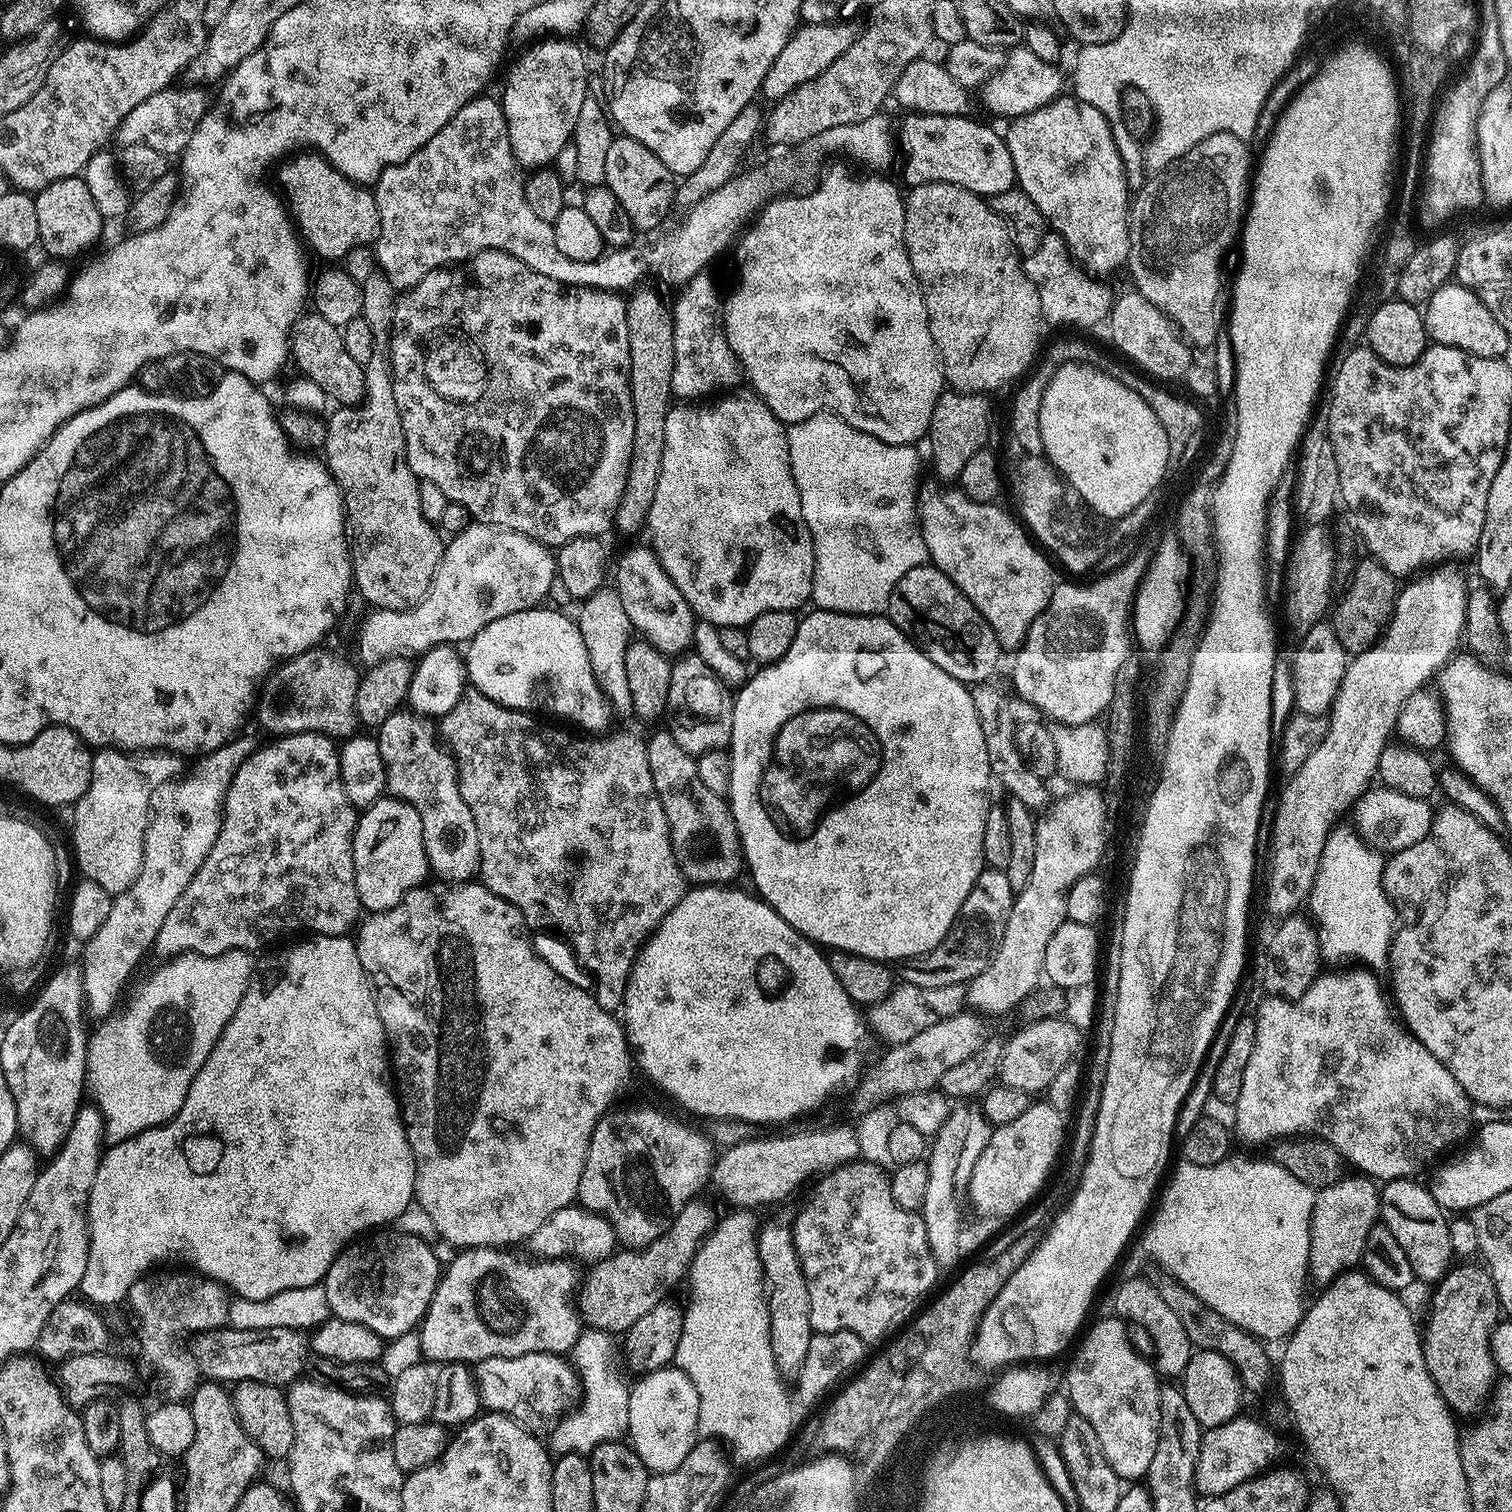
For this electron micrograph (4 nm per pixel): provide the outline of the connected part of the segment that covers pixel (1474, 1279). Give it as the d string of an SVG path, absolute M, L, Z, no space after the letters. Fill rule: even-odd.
M1460 1262L1449 1268L1431 1289L1428 1321L1422 1324L1426 1370L1448 1407L1460 1418L1479 1417L1498 1380L1492 1357L1492 1332L1502 1319L1500 1299L1491 1276L1479 1263L1472 1263L1476 1262Z

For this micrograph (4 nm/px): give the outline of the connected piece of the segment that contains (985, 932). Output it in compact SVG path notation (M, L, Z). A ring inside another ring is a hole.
M984 867L978 874L978 882L974 882L966 902L962 902L962 910L958 910L958 918L952 923L946 938L942 938L942 942L938 942L934 950L914 956L899 965L898 972L903 983L923 988L967 985L978 974L982 974L982 970L986 970L992 960L996 947L1002 942L1006 918L1010 918L1013 899L1014 893L1005 869Z

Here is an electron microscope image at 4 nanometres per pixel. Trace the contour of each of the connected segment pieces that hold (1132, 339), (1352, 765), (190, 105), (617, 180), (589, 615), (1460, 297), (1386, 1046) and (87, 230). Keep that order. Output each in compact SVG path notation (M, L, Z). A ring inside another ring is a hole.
M1129 290L1125 296L1117 295L1115 297L1112 311L1109 312L1106 321L1107 328L1109 334L1112 335L1113 346L1122 355L1129 356L1133 360L1131 363L1137 369L1143 370L1149 377L1155 378L1157 381L1179 381L1183 377L1185 369L1194 362L1193 349L1185 343L1172 321L1150 302L1146 302L1146 298L1142 298L1142 294L1135 290Z
M1436 566L1431 570L1425 571L1423 574L1417 575L1415 578L1409 579L1408 584L1399 589L1396 593L1396 605L1392 607L1392 615L1389 616L1387 625L1380 634L1379 640L1372 644L1365 652L1355 653L1348 661L1348 669L1342 678L1342 686L1336 695L1336 701L1332 704L1332 710L1328 716L1328 729L1326 730L1326 738L1322 738L1322 742L1313 748L1312 753L1304 757L1304 761L1300 763L1299 768L1287 777L1288 785L1280 792L1280 805L1276 808L1276 817L1272 820L1272 873L1268 876L1268 908L1272 912L1280 912L1279 914L1292 914L1297 911L1296 908L1307 899L1308 891L1313 886L1313 880L1320 869L1320 858L1324 849L1324 842L1328 837L1328 833L1332 830L1336 821L1336 812L1342 812L1346 808L1351 809L1353 805L1368 791L1370 781L1368 779L1377 775L1376 767L1378 766L1378 758L1382 758L1382 750L1393 739L1396 732L1396 723L1402 714L1402 706L1406 706L1406 698L1410 698L1410 694L1421 691L1425 687L1424 684L1428 679L1435 677L1437 673L1444 668L1446 664L1454 656L1457 655L1456 647L1462 644L1465 639L1464 619L1466 618L1467 598L1470 593L1469 586L1464 585L1464 580L1452 568L1440 568L1444 566Z
M169 86L163 88L161 92L150 94L150 98L146 98L146 102L138 102L138 106L134 106L134 110L130 110L130 114L120 123L118 129L118 140L121 145L150 146L169 158L179 157L183 153L190 138L198 130L198 124L209 112L210 100L208 102L207 94L200 89L203 87L176 87Z
M623 134L617 135L610 142L610 151L606 154L604 184L614 194L614 198L618 198L618 202L622 202L622 210L626 210L626 214L630 214L630 222L636 228L637 233L652 232L667 218L668 211L676 204L677 183L677 176L669 168L662 166L662 162L658 162L655 154L646 150L646 146L642 146L642 142Z
M605 586L599 592L589 596L587 600L579 605L580 616L578 615L578 623L580 625L580 633L582 634L582 642L586 642L586 650L590 654L590 666L594 670L594 678L598 682L598 686L604 691L604 697L611 704L613 713L617 717L633 715L632 703L630 702L630 686L626 683L626 650L630 643L630 635L633 631L630 618L626 618L626 610L622 606L622 598L618 598L615 587Z
M1455 282L1443 284L1423 305L1424 325L1428 339L1433 345L1445 344L1463 352L1472 352L1491 360L1503 357L1510 344L1510 338L1498 321L1490 315L1490 310L1480 301L1473 289L1464 288Z
M1348 972L1342 976L1322 974L1312 983L1310 990L1302 994L1300 1000L1291 1002L1279 998L1264 998L1260 1009L1255 1009L1254 1015L1254 1051L1250 1054L1246 1075L1242 1078L1242 1094L1238 1094L1238 1102L1234 1105L1237 1128L1235 1131L1240 1131L1248 1140L1271 1141L1273 1138L1290 1138L1295 1134L1319 1136L1321 1140L1340 1151L1341 1157L1356 1167L1353 1169L1377 1182L1387 1182L1420 1174L1416 1172L1422 1171L1424 1164L1430 1163L1439 1152L1446 1151L1451 1144L1458 1143L1467 1134L1468 1127L1474 1124L1474 1105L1462 1090L1462 1086L1458 1086L1458 1078L1454 1078L1454 1074L1450 1074L1450 1070L1446 1070L1446 1066L1442 1066L1442 1062L1438 1062L1438 1058L1434 1058L1434 1054L1430 1054L1430 1050L1426 1050L1422 1042L1415 1040L1411 1032L1403 1030L1397 1019L1390 1016L1379 982L1366 972Z
M83 175L50 182L50 186L35 193L34 199L38 210L39 247L52 255L49 257L68 262L71 256L86 251L104 232L106 217L98 210L98 206L94 206L90 186L86 186Z

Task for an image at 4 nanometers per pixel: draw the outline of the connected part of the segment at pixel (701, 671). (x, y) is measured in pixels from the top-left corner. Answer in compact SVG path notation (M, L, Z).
M684 654L673 663L670 694L666 709L666 730L691 756L700 756L710 749L727 749L732 743L732 705L734 696L729 685L720 680L695 654Z

